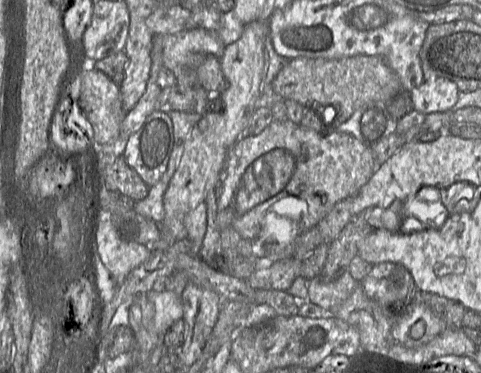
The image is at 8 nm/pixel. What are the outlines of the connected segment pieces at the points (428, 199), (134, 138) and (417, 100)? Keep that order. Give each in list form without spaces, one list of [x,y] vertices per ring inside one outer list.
[[[419,188],[405,199],[395,200],[383,212],[397,210],[401,206],[401,227],[403,233],[414,233],[427,228],[439,229],[447,219],[447,211],[441,204],[439,189]]]
[[[153,111],[141,127],[126,137],[123,156],[127,164],[141,177],[148,187],[157,184],[167,170],[174,147],[173,123],[168,113]]]
[[[444,77],[427,79],[410,92],[414,111],[424,114],[449,112],[458,100],[459,89]]]

